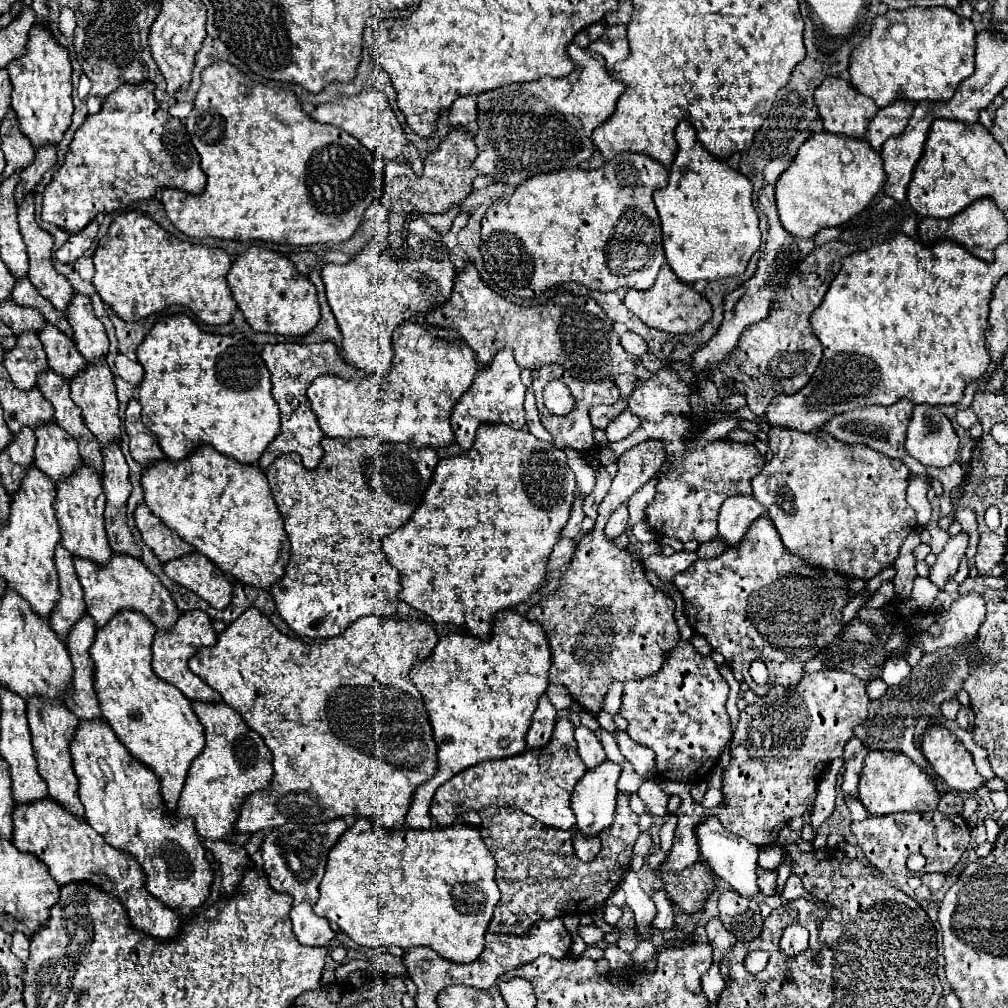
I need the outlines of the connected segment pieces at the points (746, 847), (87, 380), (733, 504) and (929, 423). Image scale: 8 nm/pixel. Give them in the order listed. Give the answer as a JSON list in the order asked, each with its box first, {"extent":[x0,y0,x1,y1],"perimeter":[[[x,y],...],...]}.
[{"extent":[695,817,759,897],"perimeter":[[[703,817],[703,821],[695,829],[697,841],[699,841],[699,851],[703,861],[711,867],[713,875],[721,877],[727,881],[733,889],[737,889],[743,897],[755,897],[759,893],[757,887],[757,853],[759,849],[745,841],[743,837],[727,831],[717,817]]]},{"extent":[71,359,121,445],"perimeter":[[[105,359],[99,361],[99,365],[85,365],[83,373],[79,373],[79,377],[75,377],[75,381],[71,381],[71,399],[73,399],[75,405],[79,405],[83,409],[85,425],[101,441],[101,445],[121,437],[115,377],[113,377],[109,365],[105,363]]]},{"extent":[719,495,767,547],"perimeter":[[[751,495],[728,497],[719,511],[719,535],[729,547],[735,547],[743,541],[747,527],[763,513],[767,513],[767,509]]]},{"extent":[907,405,959,467],"perimeter":[[[915,405],[907,427],[907,453],[923,465],[947,467],[957,459],[959,437],[951,421],[931,405]]]}]

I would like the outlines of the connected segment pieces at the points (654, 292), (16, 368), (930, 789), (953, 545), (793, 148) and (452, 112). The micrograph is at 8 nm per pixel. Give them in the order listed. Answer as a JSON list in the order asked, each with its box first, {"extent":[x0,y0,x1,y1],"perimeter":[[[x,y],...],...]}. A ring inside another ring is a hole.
[{"extent":[625,263,711,333],"perimeter":[[[665,263],[663,269],[657,275],[657,281],[647,291],[627,289],[625,305],[649,327],[661,329],[665,333],[695,333],[711,319],[711,303],[705,299],[703,293],[695,291],[693,285],[687,285],[679,281],[673,273],[673,269]]]},{"extent":[5,333,47,389],"perimeter":[[[19,333],[13,349],[5,351],[5,369],[19,389],[31,389],[37,383],[37,373],[47,369],[43,345],[35,333]]]},{"extent":[859,753,941,815],"perimeter":[[[871,753],[865,757],[859,777],[859,799],[873,815],[889,815],[899,811],[933,811],[941,799],[933,779],[903,753]]]},{"extent":[929,533,967,589],"perimeter":[[[959,533],[951,537],[945,549],[937,555],[937,563],[929,569],[929,581],[935,583],[939,589],[943,589],[945,583],[957,573],[965,549],[967,549],[967,533]]]},{"extent":[763,131,809,185],"perimeter":[[[803,131],[803,133],[797,133],[797,137],[791,141],[791,145],[787,147],[787,153],[783,153],[783,157],[771,161],[765,171],[763,171],[763,177],[765,177],[765,185],[773,185],[777,181],[777,177],[789,167],[789,163],[793,161],[793,157],[797,155],[797,149],[799,145],[809,137],[809,131]]]},{"extent":[447,95,477,133],"perimeter":[[[467,95],[467,97],[455,99],[455,103],[449,109],[447,119],[453,127],[459,125],[459,127],[463,127],[471,133],[477,133],[477,103],[475,103],[475,97]]]}]

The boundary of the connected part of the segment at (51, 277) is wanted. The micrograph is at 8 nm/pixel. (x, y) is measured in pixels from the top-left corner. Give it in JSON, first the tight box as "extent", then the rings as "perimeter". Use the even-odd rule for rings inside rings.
{"extent":[17,193,73,313],"perimeter":[[[27,193],[27,197],[23,197],[23,201],[17,205],[17,221],[19,221],[19,229],[21,229],[21,235],[25,239],[25,245],[27,245],[27,253],[29,253],[29,279],[31,283],[39,289],[39,293],[49,299],[55,309],[63,311],[65,313],[65,307],[69,303],[69,299],[73,297],[73,287],[69,285],[69,281],[59,275],[51,263],[51,251],[53,251],[53,237],[41,229],[35,221],[35,209],[33,209],[33,193]]]}

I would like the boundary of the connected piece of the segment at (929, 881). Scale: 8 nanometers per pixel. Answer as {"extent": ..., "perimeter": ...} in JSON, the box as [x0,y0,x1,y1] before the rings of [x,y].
{"extent":[921,873,945,891],"perimeter":[[[925,873],[925,875],[921,875],[921,881],[923,881],[923,885],[927,885],[931,891],[937,891],[937,889],[941,889],[941,885],[945,883],[945,875],[943,875],[943,873]]]}

